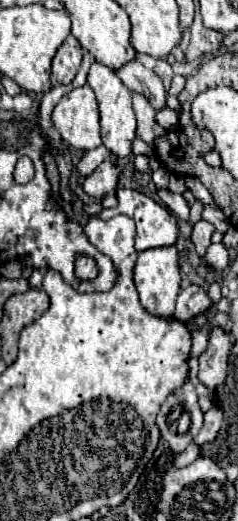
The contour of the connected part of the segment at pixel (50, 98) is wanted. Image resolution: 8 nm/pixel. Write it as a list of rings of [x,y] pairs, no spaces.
[[[55,86],[55,88],[51,88],[43,98],[41,98],[41,128],[43,130],[49,130],[49,126],[51,126],[51,112],[53,112],[53,108],[55,108],[55,104],[61,100],[61,96],[63,94],[67,94],[67,92],[71,92],[73,90],[73,86]]]

